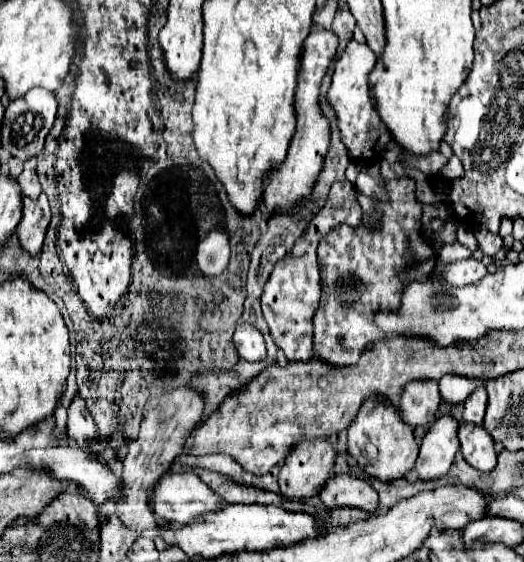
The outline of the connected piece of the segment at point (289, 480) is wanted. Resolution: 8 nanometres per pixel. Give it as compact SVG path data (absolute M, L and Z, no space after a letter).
M304 437L304 441L298 441L286 455L278 475L280 491L294 499L312 497L322 489L330 473L334 473L334 457L332 441Z

